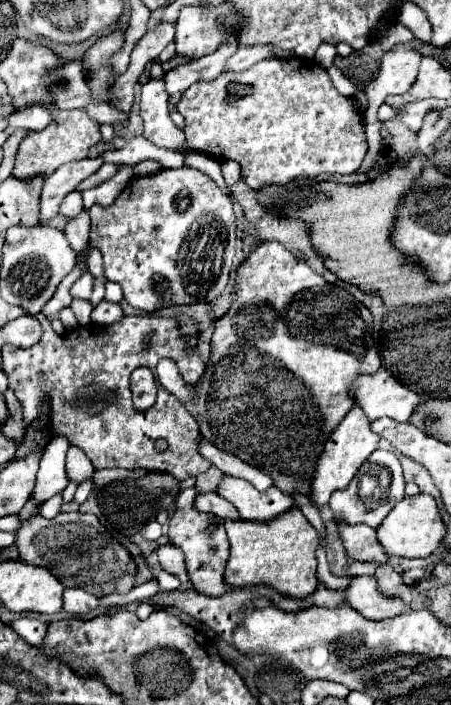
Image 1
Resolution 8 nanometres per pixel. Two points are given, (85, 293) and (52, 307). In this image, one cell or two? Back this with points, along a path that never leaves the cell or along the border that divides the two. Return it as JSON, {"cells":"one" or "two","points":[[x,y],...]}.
{"cells":"two","points":[[73,299],[72,295],[70,294],[70,290],[73,286],[73,283],[75,283],[75,281],[78,281],[86,272],[88,272]]}

